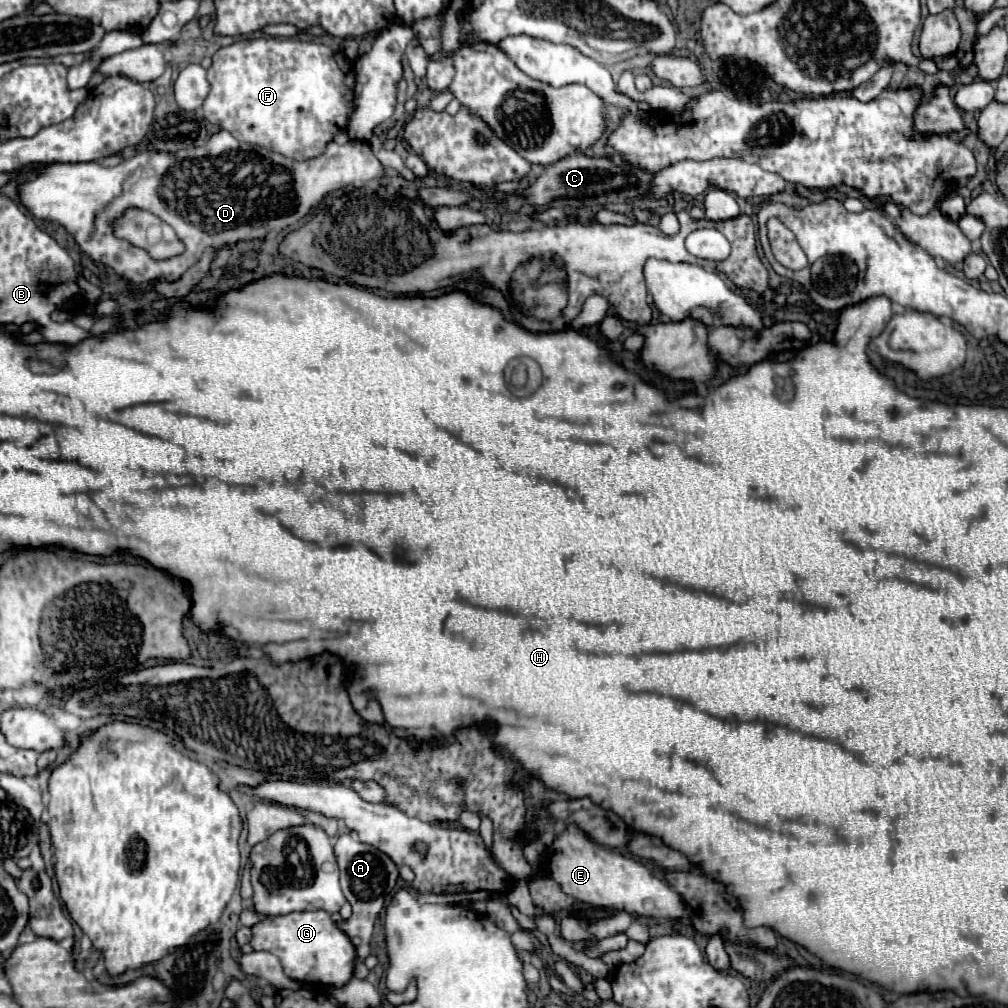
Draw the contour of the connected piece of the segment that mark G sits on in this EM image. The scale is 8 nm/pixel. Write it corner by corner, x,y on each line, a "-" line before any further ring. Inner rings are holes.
300,911
282,917
266,917
252,927
250,943
256,951
274,953
280,959
284,973
298,983
344,987
354,975
356,949
326,911

